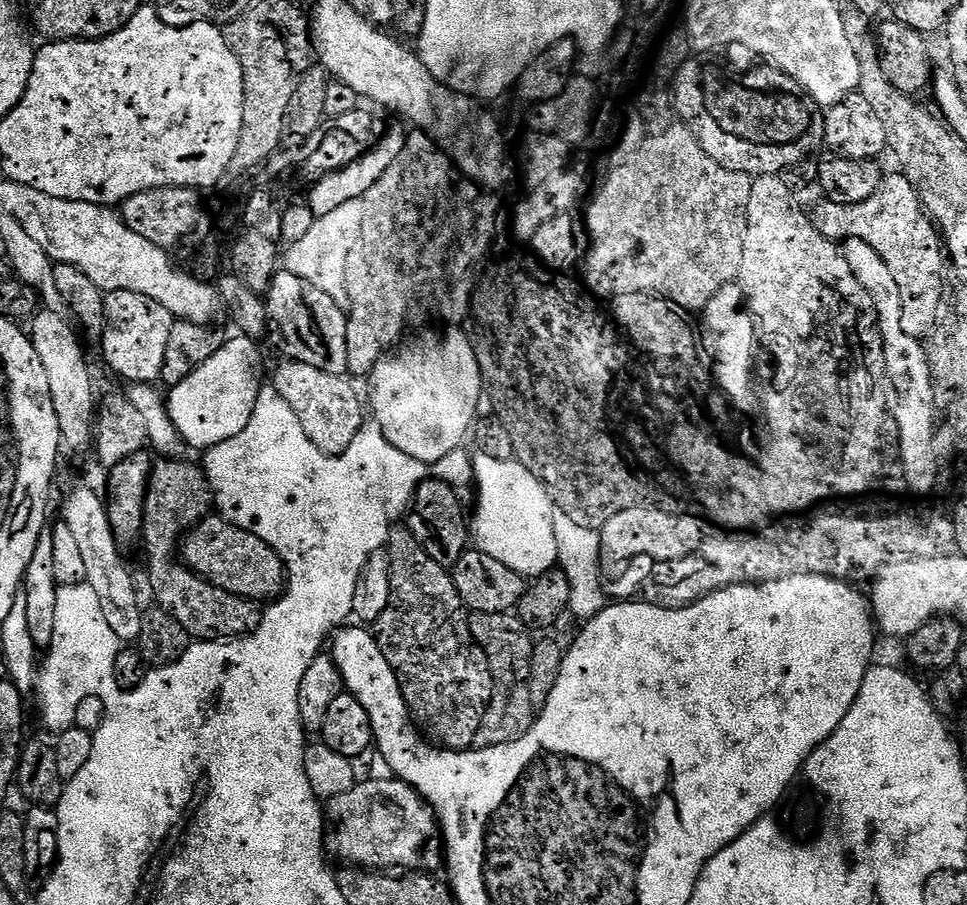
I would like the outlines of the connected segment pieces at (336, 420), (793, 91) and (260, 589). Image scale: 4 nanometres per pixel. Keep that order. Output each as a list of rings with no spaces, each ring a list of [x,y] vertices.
[[[287,358],[279,361],[276,373],[270,380],[271,387],[290,406],[294,418],[298,418],[298,426],[302,426],[302,434],[313,444],[323,456],[340,456],[350,442],[365,427],[366,408],[362,396],[356,393],[356,388],[348,380],[328,372],[324,368],[315,368],[299,364]]]
[[[784,72],[735,73],[736,96],[720,96],[720,100],[708,100],[708,112],[720,120],[719,134],[734,134],[734,138],[750,142],[756,148],[788,148],[800,144],[804,130],[814,130],[812,111],[814,105],[804,89],[797,86]]]
[[[219,514],[205,516],[191,529],[183,537],[182,554],[183,550],[183,563],[197,576],[249,602],[271,601],[285,587],[286,565],[278,553],[262,538],[229,524]]]

